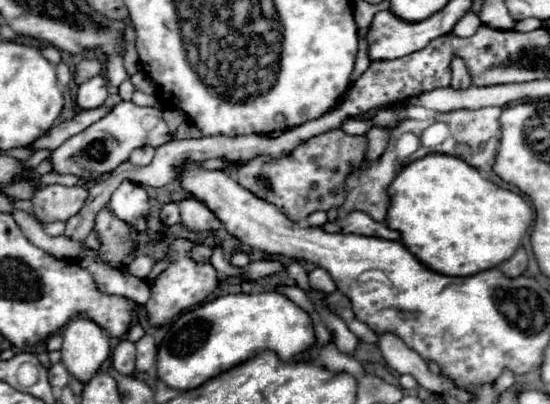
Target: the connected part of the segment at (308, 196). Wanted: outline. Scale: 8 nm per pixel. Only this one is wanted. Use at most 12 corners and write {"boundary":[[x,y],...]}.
{"boundary":[[330,130],[258,156],[242,188],[292,222],[340,206],[366,136]]}

